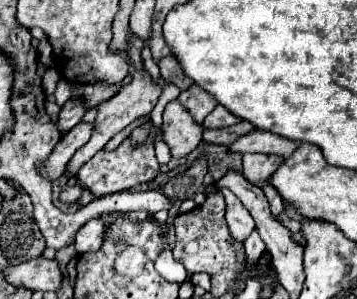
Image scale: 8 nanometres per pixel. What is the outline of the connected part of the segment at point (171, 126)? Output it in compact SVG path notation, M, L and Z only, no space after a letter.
M173 100L163 112L163 140L171 148L173 158L183 158L193 152L203 140L203 126L191 120L191 114Z

